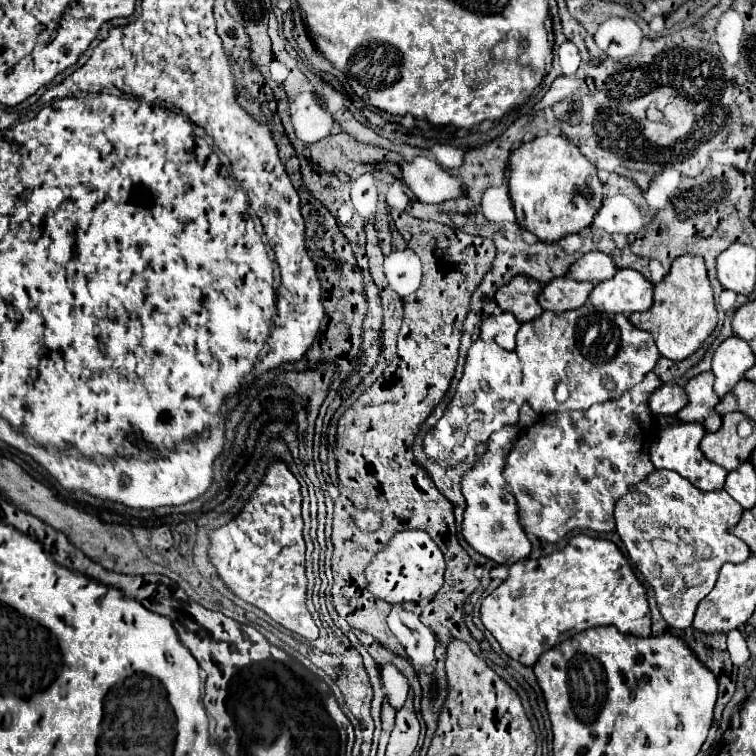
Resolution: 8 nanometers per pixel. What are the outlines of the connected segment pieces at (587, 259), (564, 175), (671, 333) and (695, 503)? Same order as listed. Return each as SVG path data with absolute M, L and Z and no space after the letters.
M586 252L584 256L580 256L568 270L568 276L574 280L588 280L592 284L598 284L602 280L608 280L616 274L616 266L610 260L608 254L604 252Z
M538 136L510 154L510 198L516 220L542 242L558 242L590 226L602 206L602 184L590 164L564 136Z
M690 254L676 258L664 280L654 284L652 308L646 312L630 314L628 320L640 330L646 330L654 336L662 356L670 360L684 360L690 354L694 354L702 346L702 342L712 334L718 322L712 298L712 286L706 276L704 260L700 260L700 256L690 256Z
M652 472L616 502L614 516L616 532L632 564L654 588L660 614L678 630L692 624L694 610L714 588L720 568L726 562L740 564L750 556L750 548L730 534L730 528L740 522L742 506L726 490L698 490L676 472Z

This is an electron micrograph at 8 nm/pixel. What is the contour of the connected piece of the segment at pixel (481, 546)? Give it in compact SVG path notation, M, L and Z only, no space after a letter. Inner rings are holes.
M508 426L508 428L496 430L488 440L488 450L486 450L482 462L478 462L462 478L462 492L466 498L462 536L476 552L494 560L496 564L506 564L506 566L510 566L530 554L530 540L526 538L526 532L520 528L520 522L518 522L516 500L510 494L510 490L502 478L504 456L510 452L518 434L520 434L518 426Z

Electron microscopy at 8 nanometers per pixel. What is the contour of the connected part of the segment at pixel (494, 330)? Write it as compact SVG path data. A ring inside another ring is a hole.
M510 312L492 314L482 322L480 338L482 340L494 340L504 350L514 350L514 346L516 346L514 336L516 336L518 328L520 328L520 322Z

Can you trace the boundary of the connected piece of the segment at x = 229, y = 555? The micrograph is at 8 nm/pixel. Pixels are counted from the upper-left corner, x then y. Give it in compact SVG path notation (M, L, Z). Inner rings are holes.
M282 462L272 464L240 516L210 532L212 546L208 554L220 578L236 596L264 610L274 622L290 632L296 632L306 640L316 640L318 628L306 608L306 546L302 540L300 502L300 484L294 474Z

